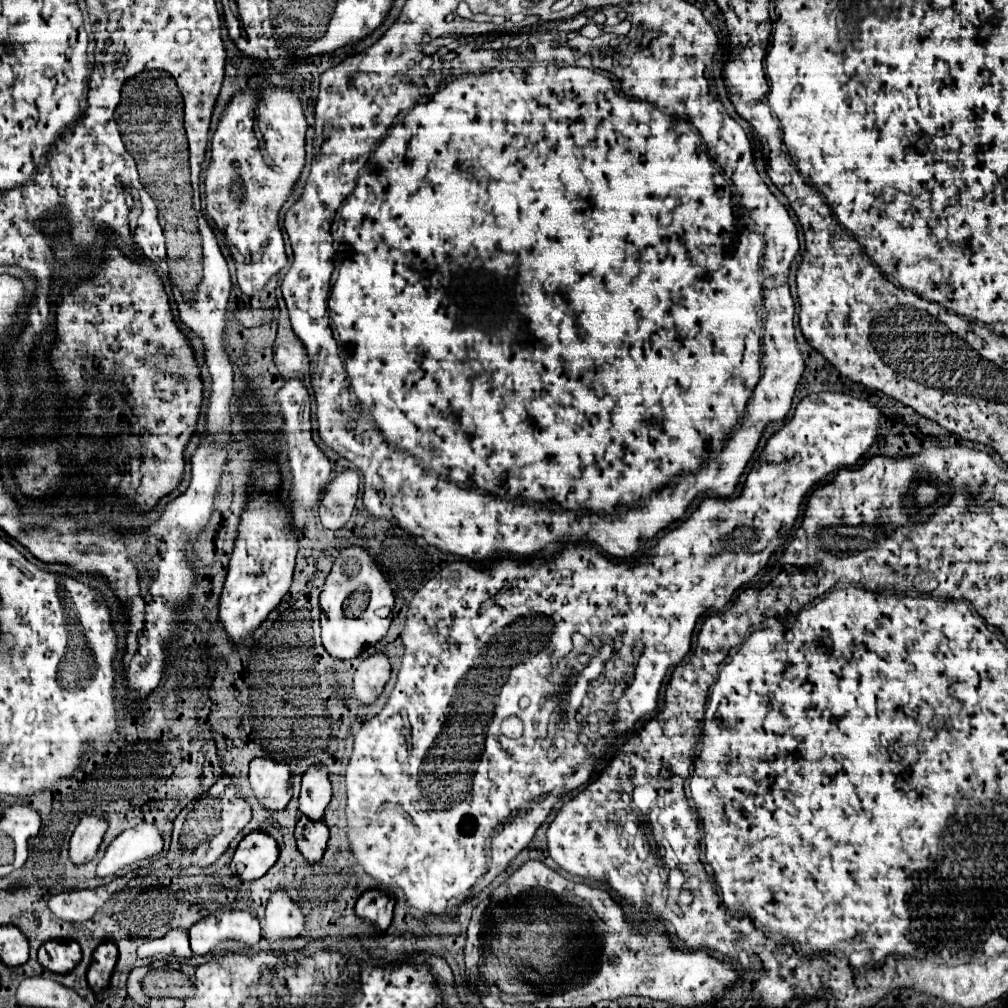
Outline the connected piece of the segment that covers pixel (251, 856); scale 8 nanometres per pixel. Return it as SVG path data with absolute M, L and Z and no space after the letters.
M256 830L238 844L230 870L240 880L256 880L274 866L278 854L276 840L266 832Z

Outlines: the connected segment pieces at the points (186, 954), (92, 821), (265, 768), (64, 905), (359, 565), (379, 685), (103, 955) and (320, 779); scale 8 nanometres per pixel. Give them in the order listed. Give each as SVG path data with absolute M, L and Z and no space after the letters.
M168 930L162 938L144 942L138 948L138 958L152 958L158 954L174 954L178 958L190 958L190 942L188 942L188 930Z
M84 816L70 840L70 860L74 864L84 864L92 860L106 830L108 820L104 816Z
M254 758L250 762L250 786L258 794L258 800L270 808L270 810L284 810L292 798L292 786L290 786L292 770L284 762L276 762L272 758Z
M98 886L92 890L70 890L54 894L50 896L48 906L60 920L86 922L108 898L110 892L106 890L106 886Z
M350 546L340 552L322 586L320 608L324 648L334 658L352 660L386 636L392 622L394 592L368 550L362 546Z
M376 652L370 658L362 660L360 668L356 670L356 676L354 676L356 700L360 700L364 704L374 702L380 696L380 692L384 690L386 682L390 680L390 672L392 672L392 666L384 652Z
M102 942L94 950L92 964L88 968L88 984L94 992L100 992L108 986L116 960L118 960L118 948L114 942Z
M312 766L304 772L300 792L300 812L310 820L320 820L332 798L332 784L326 766Z

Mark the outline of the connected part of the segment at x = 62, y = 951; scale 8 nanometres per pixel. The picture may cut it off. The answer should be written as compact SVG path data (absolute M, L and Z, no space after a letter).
M52 940L40 946L38 962L58 974L68 974L82 958L80 946L74 940Z

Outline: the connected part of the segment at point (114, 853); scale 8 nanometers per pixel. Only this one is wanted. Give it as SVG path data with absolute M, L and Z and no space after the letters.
M138 824L116 836L106 848L104 858L98 862L98 876L114 876L138 860L162 852L164 840L154 824Z

